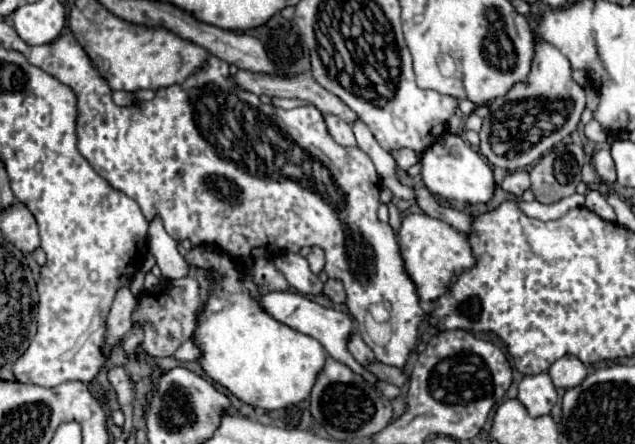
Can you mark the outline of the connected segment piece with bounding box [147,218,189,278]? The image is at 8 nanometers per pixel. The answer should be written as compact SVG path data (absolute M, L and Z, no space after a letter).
M159 218L151 222L147 242L149 242L149 252L155 256L157 266L163 272L163 278L183 278L189 272L185 258L177 250L177 242L165 232Z

